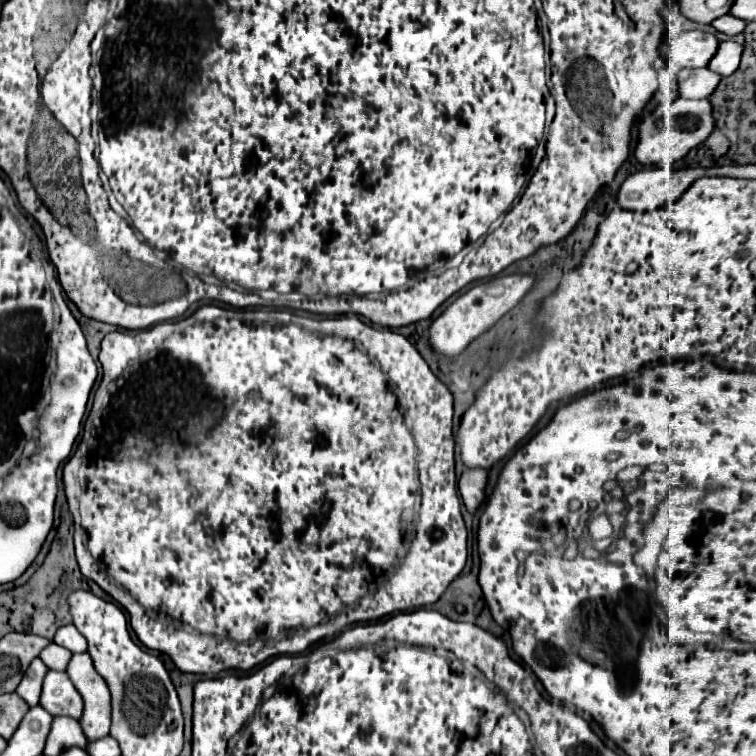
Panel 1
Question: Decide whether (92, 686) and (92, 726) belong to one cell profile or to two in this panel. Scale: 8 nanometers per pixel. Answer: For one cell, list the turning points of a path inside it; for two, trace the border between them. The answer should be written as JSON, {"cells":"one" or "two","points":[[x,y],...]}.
{"cells":"one","points":[[91,706]]}

